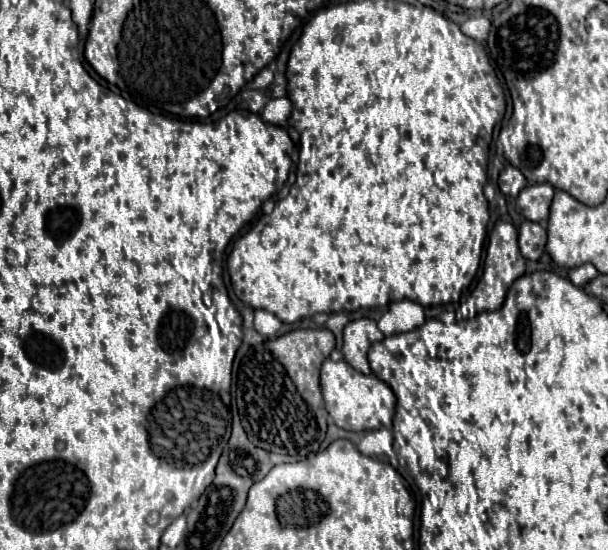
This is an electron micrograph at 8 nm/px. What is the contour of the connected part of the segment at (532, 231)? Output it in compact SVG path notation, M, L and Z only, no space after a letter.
M522 223L518 229L518 243L524 259L538 261L544 255L544 245L548 241L546 231L538 223Z

